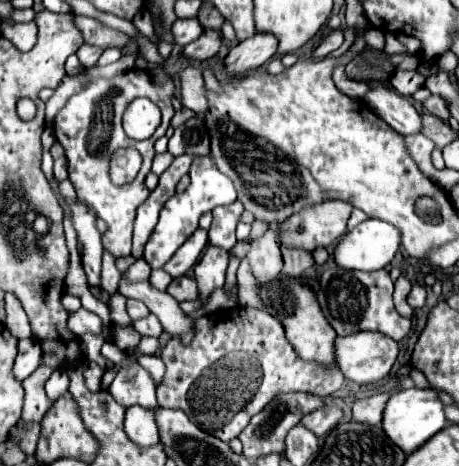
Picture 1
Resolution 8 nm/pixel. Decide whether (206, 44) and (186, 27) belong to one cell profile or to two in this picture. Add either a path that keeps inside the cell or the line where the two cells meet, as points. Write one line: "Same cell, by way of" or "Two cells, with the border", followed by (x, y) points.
Two cells, with the border (184, 47), (185, 45), (190, 44), (190, 42), (195, 42), (196, 40), (198, 40), (198, 38), (202, 35), (202, 32), (204, 32), (205, 29)

